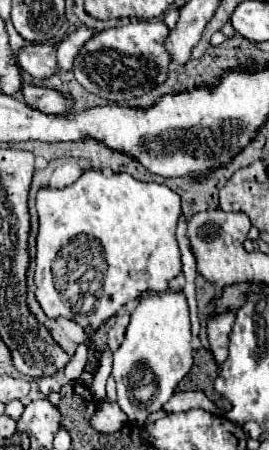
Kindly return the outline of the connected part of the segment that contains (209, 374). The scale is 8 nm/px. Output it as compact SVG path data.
M199 348L199 350L193 352L191 372L179 382L177 390L181 390L181 392L203 390L209 400L213 400L221 410L227 412L231 408L231 404L221 394L217 394L215 388L213 388L213 380L217 378L217 374L219 374L219 366L215 364L211 352L205 350L205 348Z

